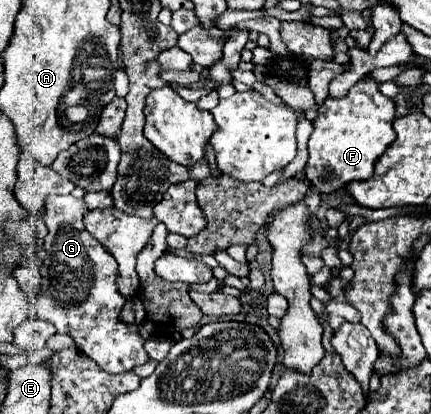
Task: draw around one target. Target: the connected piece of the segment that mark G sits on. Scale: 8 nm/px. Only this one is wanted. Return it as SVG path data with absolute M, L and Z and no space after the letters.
M49 196L45 206L49 234L43 246L47 256L41 266L41 292L35 300L35 316L51 322L59 334L71 336L79 350L87 352L89 358L111 374L149 362L137 324L127 324L119 318L127 296L117 288L117 260L83 228L85 202L75 196Z

